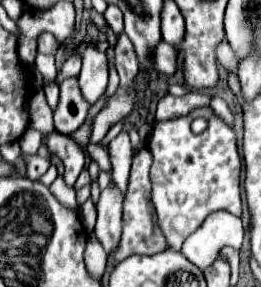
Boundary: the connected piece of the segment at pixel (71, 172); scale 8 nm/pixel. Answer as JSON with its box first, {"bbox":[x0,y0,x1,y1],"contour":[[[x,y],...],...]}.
{"bbox":[48,133,86,187],"contour":[[[58,133],[58,149],[48,149],[48,153],[52,157],[60,157],[64,163],[64,181],[68,187],[72,187],[80,175],[80,171],[84,169],[86,161],[86,149],[76,143],[70,135],[62,135]]]}

